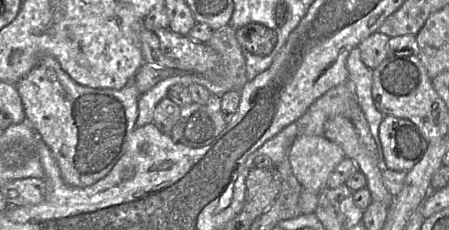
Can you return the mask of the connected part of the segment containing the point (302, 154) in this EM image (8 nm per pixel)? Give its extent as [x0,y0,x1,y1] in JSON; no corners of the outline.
[288,136,345,193]

